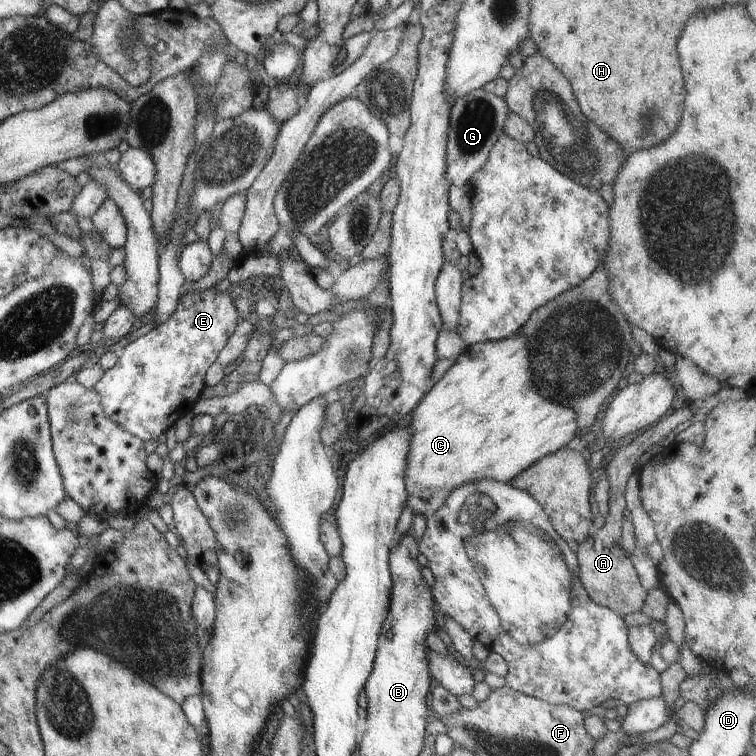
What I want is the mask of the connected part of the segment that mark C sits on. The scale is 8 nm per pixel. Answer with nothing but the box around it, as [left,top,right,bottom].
[406,334,576,515]

